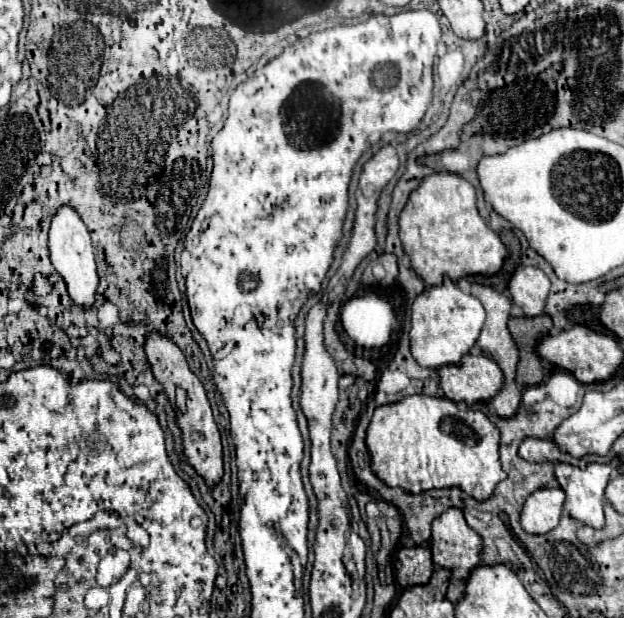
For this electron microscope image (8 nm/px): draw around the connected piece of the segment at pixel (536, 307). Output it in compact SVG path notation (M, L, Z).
M521 267L509 281L511 301L523 309L527 317L543 313L549 293L549 277L539 267Z

